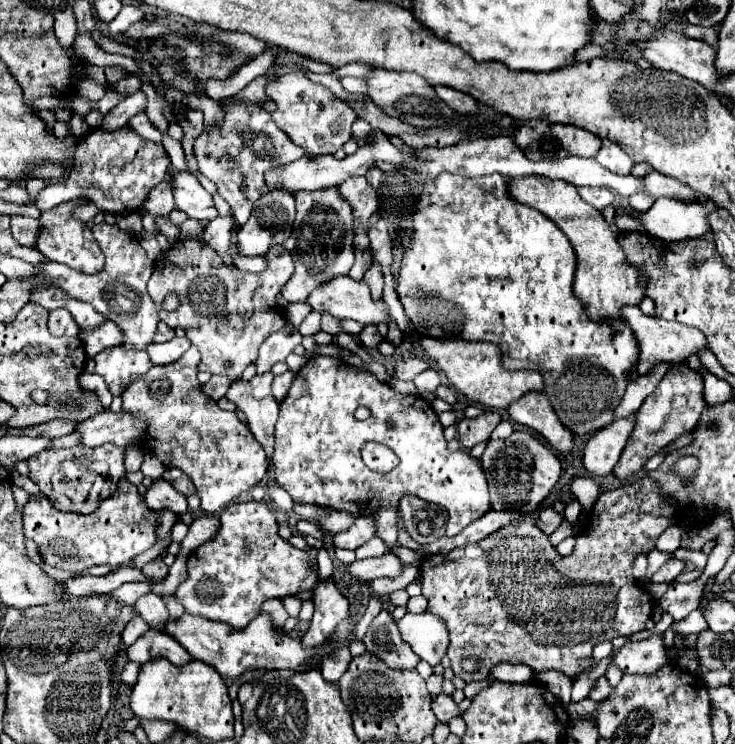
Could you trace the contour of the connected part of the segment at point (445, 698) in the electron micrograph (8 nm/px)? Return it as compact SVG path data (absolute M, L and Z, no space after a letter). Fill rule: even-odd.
M441 693L439 697L433 699L433 713L437 715L437 719L439 719L441 723L447 723L449 719L461 715L461 709L457 707L457 703L455 703L449 695Z

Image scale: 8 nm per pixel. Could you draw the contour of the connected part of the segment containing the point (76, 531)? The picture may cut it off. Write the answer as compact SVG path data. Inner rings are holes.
M125 479L119 483L119 489L89 515L57 511L41 493L31 495L23 509L25 537L31 537L35 543L39 543L43 561L59 569L69 569L73 573L93 565L109 565L113 569L131 565L135 555L153 547L157 539L155 525L157 513L147 507L137 487Z

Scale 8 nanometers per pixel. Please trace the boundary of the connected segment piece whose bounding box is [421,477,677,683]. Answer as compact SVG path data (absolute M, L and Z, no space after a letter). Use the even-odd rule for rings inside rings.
M643 477L643 479L637 479L633 483L625 483L621 485L619 489L613 489L613 491L607 491L607 493L601 493L599 495L599 501L595 503L595 507L591 509L591 515L589 517L595 517L595 521L581 533L577 535L577 543L575 543L575 549L571 553L571 565L565 565L565 569L559 567L561 563L561 555L555 551L555 547L551 547L549 543L549 537L535 525L535 519L533 517L525 517L521 523L517 525L505 525L501 529L497 529L495 533L491 533L489 537L485 537L483 541L477 543L477 547L469 547L467 551L469 553L463 553L459 551L457 557L433 557L433 577L421 577L423 581L423 595L425 599L429 601L429 613L433 615L439 615L445 625L447 625L447 631L449 631L449 649L447 649L447 657L451 659L451 669L455 671L457 677L461 677L463 681L485 681L491 677L491 667L497 665L497 663L523 663L523 665L529 665L533 671L537 673L543 673L543 671L561 671L565 673L569 679L577 679L579 673L587 673L591 671L591 667L597 663L593 659L593 647L603 643L603 641L613 641L615 637L625 637L625 635L631 635L635 631L641 631L651 615L651 609L653 609L653 597L651 593L647 593L643 587L635 587L635 579L633 579L633 561L635 557L639 555L647 555L651 549L655 549L655 543L659 539L659 535L677 523L677 503L673 503L673 499L669 497L663 497L661 495L661 487L657 485L655 479L651 477ZM463 659L481 659L479 663L479 669L473 671L473 673L467 673L463 667L461 667L461 661Z

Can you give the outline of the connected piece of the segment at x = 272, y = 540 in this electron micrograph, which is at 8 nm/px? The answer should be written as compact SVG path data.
M249 501L225 507L219 533L189 555L189 577L177 589L185 611L223 621L239 631L261 613L265 599L297 595L307 587L311 591L317 583L317 573L311 569L317 549L295 549L277 535L277 529L275 515L263 503Z

